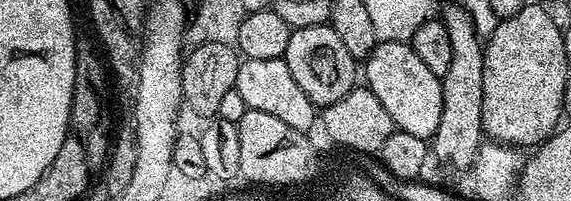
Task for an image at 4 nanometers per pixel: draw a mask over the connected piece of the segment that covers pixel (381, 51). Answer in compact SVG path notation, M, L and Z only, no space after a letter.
M383 42L376 44L370 56L365 61L367 67L366 87L373 90L373 94L377 94L381 106L385 106L385 111L389 114L389 118L393 118L396 129L405 134L417 134L417 138L430 141L437 130L437 122L441 122L441 102L443 101L443 81L440 77L433 74L433 70L429 70L429 66L425 66L425 62L421 62L421 58L417 58L417 54L413 51L410 43L399 42Z

